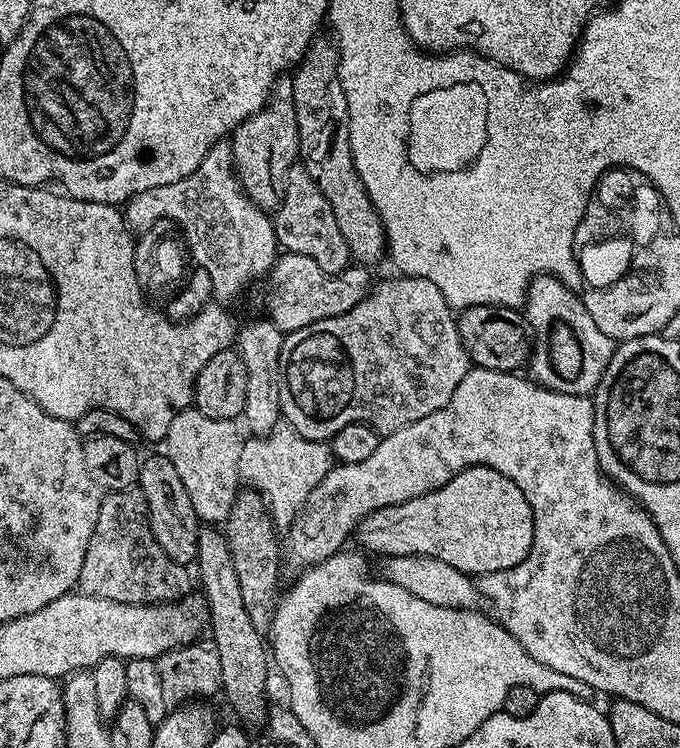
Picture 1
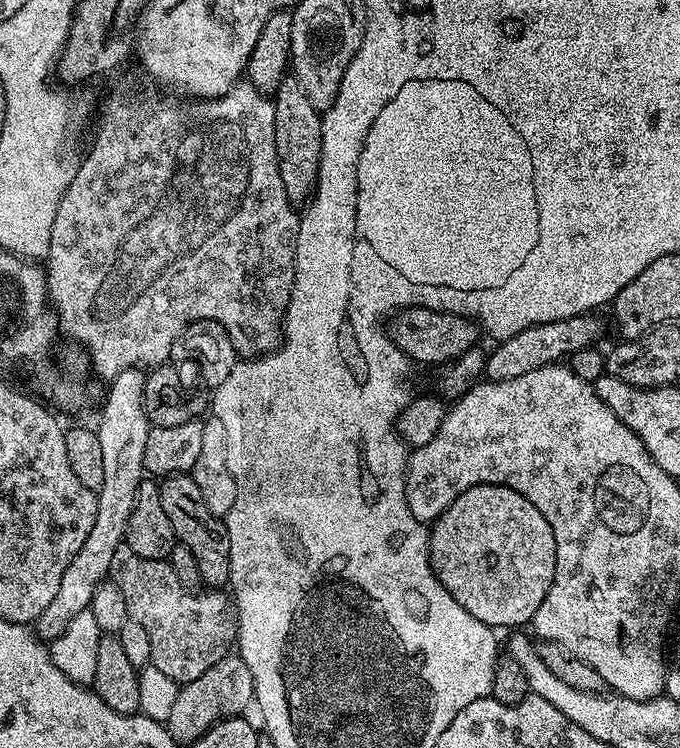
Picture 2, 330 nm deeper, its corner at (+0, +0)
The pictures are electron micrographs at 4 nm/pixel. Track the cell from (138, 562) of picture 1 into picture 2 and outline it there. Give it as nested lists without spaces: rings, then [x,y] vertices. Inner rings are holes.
[[[127,542],[114,550],[114,562],[108,571],[111,583],[122,590],[126,598],[129,620],[139,622],[150,638],[151,665],[183,686],[206,674],[214,662],[229,655],[231,646],[238,636],[234,604],[220,590],[200,590],[193,594],[178,582],[168,560],[142,558],[130,550]],[[197,595],[197,596],[196,596]],[[228,599],[228,600],[227,600]]]

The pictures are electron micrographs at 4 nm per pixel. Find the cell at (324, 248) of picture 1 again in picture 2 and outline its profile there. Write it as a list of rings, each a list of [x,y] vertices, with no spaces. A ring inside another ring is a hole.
[[[291,74],[285,76],[278,86],[278,90],[274,93],[274,103],[276,105],[274,142],[280,163],[282,186],[286,186],[288,201],[294,206],[300,206],[313,195],[311,192],[316,188],[316,180],[321,179],[320,155],[322,154],[322,126],[324,125],[322,112],[321,109],[312,105],[310,98],[306,98],[306,94],[302,94],[302,86],[298,86],[296,77]]]

